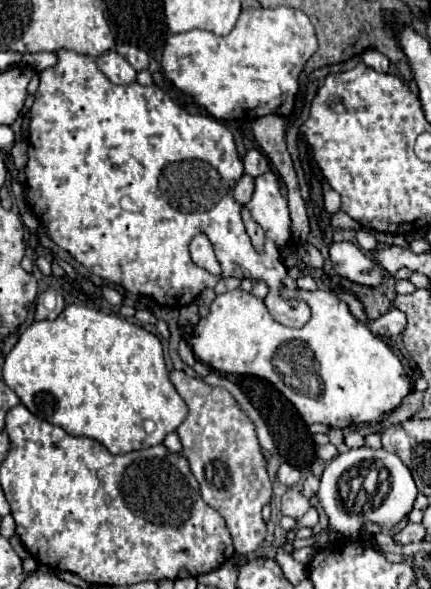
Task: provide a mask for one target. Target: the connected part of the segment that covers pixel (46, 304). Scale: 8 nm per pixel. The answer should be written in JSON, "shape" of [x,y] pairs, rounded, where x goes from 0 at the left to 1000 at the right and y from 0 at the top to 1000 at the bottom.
{"shape":[[[111,491],[90,501],[81,543],[128,543],[146,523],[151,523],[146,503],[125,491]]]}

